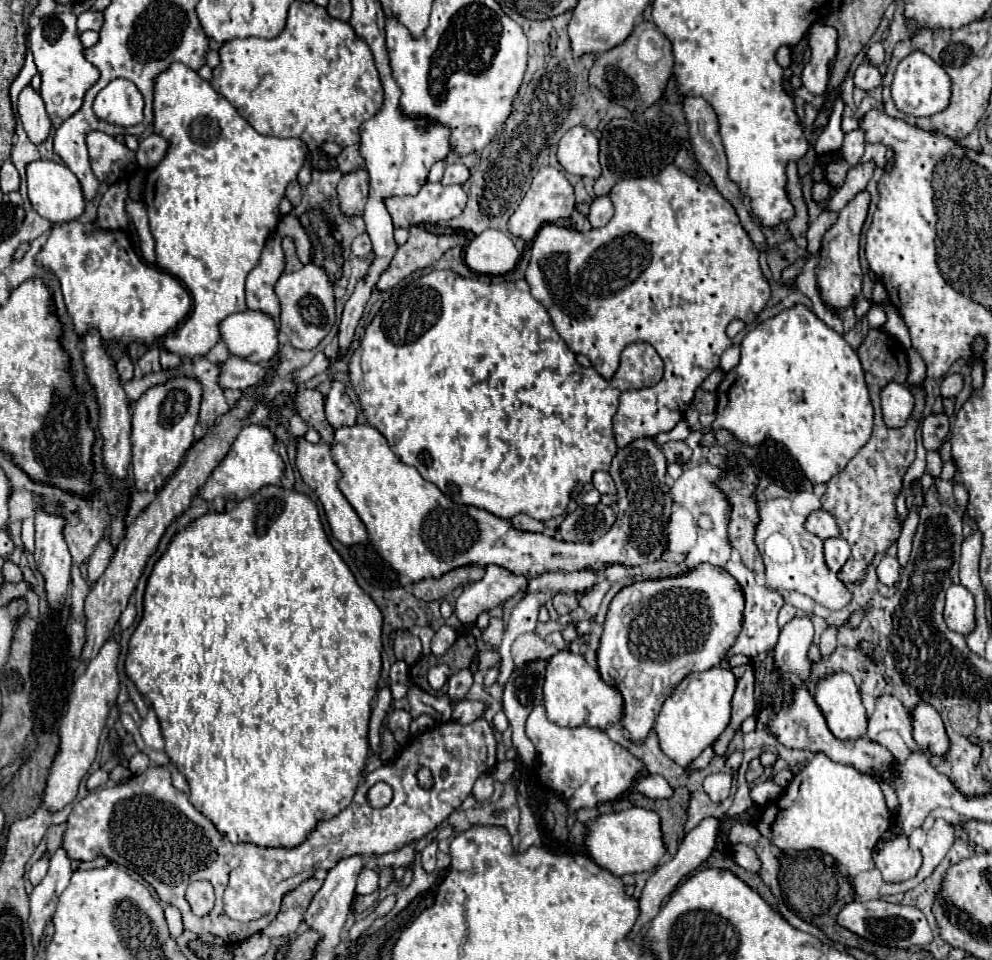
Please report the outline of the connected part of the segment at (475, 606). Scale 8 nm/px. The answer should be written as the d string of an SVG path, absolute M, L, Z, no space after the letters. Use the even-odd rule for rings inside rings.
M487 565L483 579L465 587L455 605L455 615L461 623L475 623L481 611L505 603L517 591L527 589L527 579L507 573L501 565Z

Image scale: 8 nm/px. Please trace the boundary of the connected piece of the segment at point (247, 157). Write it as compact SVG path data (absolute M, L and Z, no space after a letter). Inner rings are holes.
M173 63L165 73L161 73L157 79L155 79L155 133L163 135L167 141L169 141L169 151L165 155L165 159L149 173L147 181L145 181L145 191L143 191L143 203L149 211L149 225L151 225L151 233L155 237L155 253L157 253L157 265L171 273L173 277L177 277L181 281L181 285L189 291L191 295L191 301L193 301L193 307L189 311L189 315L177 325L175 331L171 331L171 335L167 335L161 343L161 349L167 349L169 353L177 353L181 357L203 357L219 339L219 321L225 319L227 315L231 313L239 313L239 311L245 311L247 305L245 305L245 277L249 275L249 271L257 265L259 261L259 255L261 255L261 249L267 241L267 237L275 231L279 219L281 219L281 213L279 213L279 203L281 199L285 197L285 187L287 183L295 181L297 179L297 173L299 169L303 167L305 163L305 157L307 157L307 145L301 141L301 139L279 139L279 137L271 137L271 135L259 135L241 115L239 111L225 99L221 97L205 79L199 77L199 73L195 73L193 69L185 67L183 63Z

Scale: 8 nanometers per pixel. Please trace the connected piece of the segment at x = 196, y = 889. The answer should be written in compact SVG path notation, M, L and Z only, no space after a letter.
M195 881L187 887L187 901L195 915L207 915L213 909L215 895L209 881Z

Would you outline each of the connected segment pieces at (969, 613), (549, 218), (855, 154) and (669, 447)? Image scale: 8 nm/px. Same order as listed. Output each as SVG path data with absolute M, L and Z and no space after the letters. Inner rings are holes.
M951 585L947 589L945 623L951 631L961 635L969 635L975 629L973 595L963 585Z
M543 167L539 169L539 173L533 177L533 183L529 187L529 191L525 193L523 201L519 203L519 207L515 209L515 213L509 217L507 221L507 229L515 235L521 237L523 241L531 243L533 237L537 235L537 231L545 225L545 223L553 223L557 219L569 219L575 207L575 197L573 197L573 187L571 183L565 179L565 175L555 169L555 167Z
M861 127L853 129L851 133L845 135L845 141L843 141L843 157L847 159L849 165L857 165L859 159L863 157L863 147L865 147L865 133Z
M667 441L663 445L663 453L667 457L667 463L679 463L679 465L685 465L691 457L691 449L685 441Z

